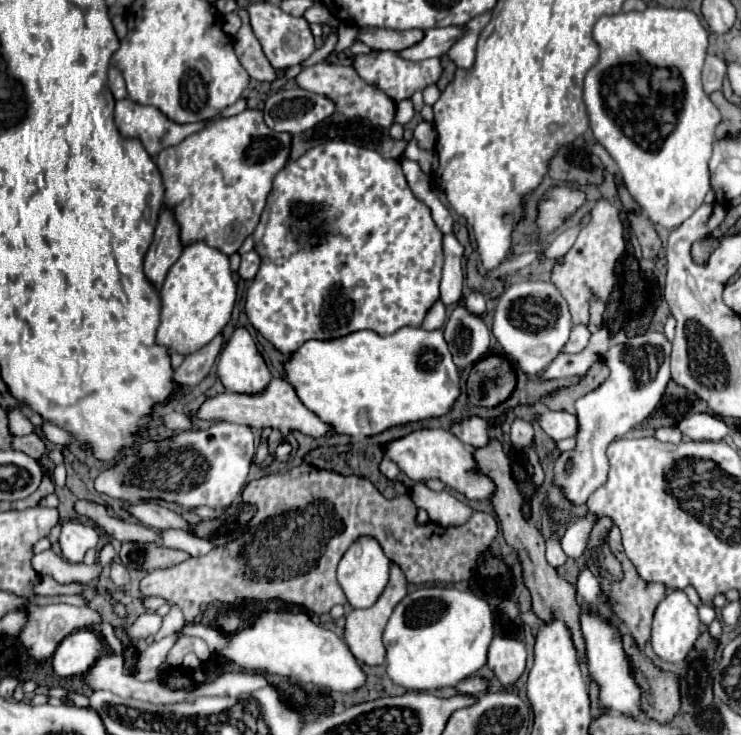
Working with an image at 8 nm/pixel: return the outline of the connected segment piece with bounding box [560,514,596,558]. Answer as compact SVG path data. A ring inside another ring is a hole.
M588 514L582 520L578 520L574 526L570 526L566 530L566 534L560 538L562 550L566 552L568 558L580 558L584 554L586 540L588 540L588 534L590 534L594 522L596 522L596 518L592 514Z

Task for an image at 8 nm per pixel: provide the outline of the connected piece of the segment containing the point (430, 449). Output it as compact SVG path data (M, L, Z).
M420 428L402 438L394 438L382 446L382 454L398 464L398 468L414 482L426 482L430 478L442 480L446 486L466 494L470 500L488 500L494 494L494 484L486 476L474 472L472 448L462 444L446 428Z

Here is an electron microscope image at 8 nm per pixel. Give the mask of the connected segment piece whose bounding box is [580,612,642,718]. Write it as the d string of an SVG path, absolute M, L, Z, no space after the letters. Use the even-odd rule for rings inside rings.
M588 612L580 620L582 632L586 638L586 656L588 656L588 674L592 680L600 684L600 704L608 710L616 710L626 716L642 718L640 712L640 688L634 684L630 674L630 660L624 654L620 636L618 636L618 624L604 620L600 614Z

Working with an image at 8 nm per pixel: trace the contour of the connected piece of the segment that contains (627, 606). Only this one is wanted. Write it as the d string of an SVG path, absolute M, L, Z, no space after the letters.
M616 526L610 528L610 532L608 532L608 536L606 536L604 542L606 542L608 548L612 550L612 554L620 560L622 570L624 570L624 578L622 578L620 582L614 582L614 584L610 586L610 590L606 592L608 606L610 606L612 614L614 614L614 618L616 618L618 622L622 622L622 624L628 628L628 632L632 634L636 646L638 646L640 650L644 650L646 642L650 640L650 626L652 626L654 608L656 608L658 602L666 596L666 586L662 586L662 584L646 584L646 582L636 574L636 568L632 566L632 562L630 562L630 560L626 558L626 554L624 554L624 548L622 548L622 542L620 542L620 530L618 530Z

